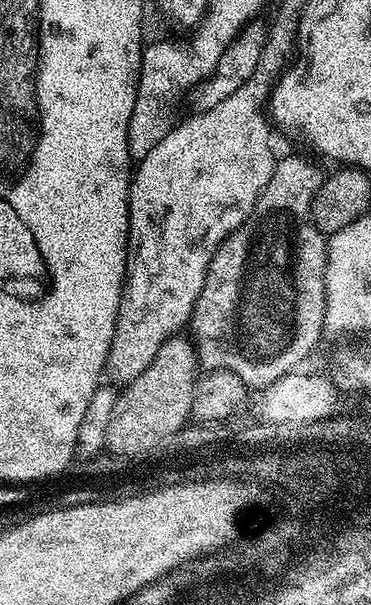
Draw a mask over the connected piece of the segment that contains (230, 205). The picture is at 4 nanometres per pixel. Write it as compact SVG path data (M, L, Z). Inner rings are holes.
M256 79L256 83L246 81L233 96L219 102L218 105L214 105L213 108L197 110L189 119L182 120L178 125L176 123L158 141L158 145L150 150L149 155L145 159L139 160L132 181L128 185L128 260L124 270L124 285L120 288L120 308L116 318L116 328L114 329L112 344L108 350L108 362L106 364L107 378L112 378L114 382L120 383L119 385L132 383L134 377L138 377L138 373L142 373L142 369L146 369L146 365L150 365L150 361L154 361L154 357L161 345L167 339L173 338L177 333L183 332L180 330L185 330L189 326L192 310L195 308L195 303L202 293L203 283L206 281L208 263L214 257L215 251L218 250L228 235L248 223L246 222L248 214L252 210L257 210L260 195L266 189L271 174L274 173L278 158L277 152L272 152L272 135L268 132L268 127L270 128L269 120L266 118L265 112L264 115L260 112L260 102L263 99L265 102L269 93L264 86L264 79Z

